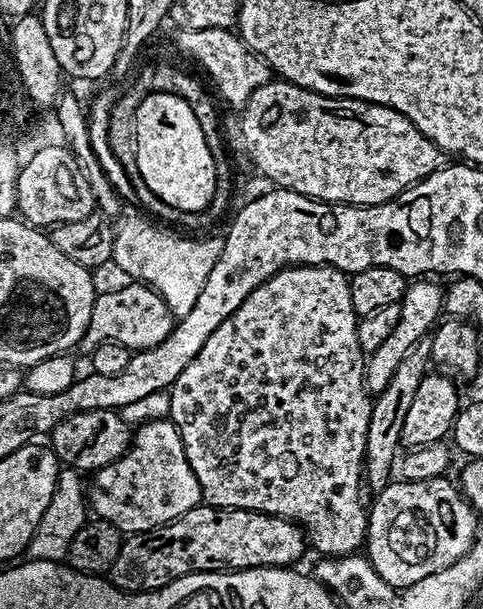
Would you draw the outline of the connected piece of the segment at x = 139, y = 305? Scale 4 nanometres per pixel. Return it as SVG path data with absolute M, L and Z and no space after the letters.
M128 282L125 288L116 288L113 292L101 291L90 310L90 322L79 342L85 353L91 352L100 344L121 344L129 350L153 348L158 346L170 334L174 317L164 305L164 299L149 288L147 284Z

